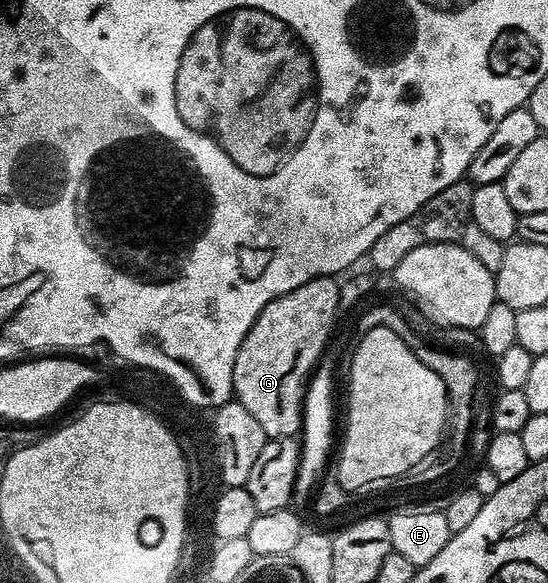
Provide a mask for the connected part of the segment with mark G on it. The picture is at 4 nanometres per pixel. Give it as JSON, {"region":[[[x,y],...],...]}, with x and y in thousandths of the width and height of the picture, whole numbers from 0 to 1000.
{"region":[[[578,475],[511,506],[502,516],[480,527],[467,554],[460,554],[453,575],[445,575],[438,602],[431,602],[425,679],[445,698],[453,698],[453,707],[467,717],[467,726],[482,732],[487,751],[536,750],[551,736],[553,681],[562,648],[589,611],[588,597],[602,578],[609,542],[620,537],[619,494],[619,484],[609,475]]]}

